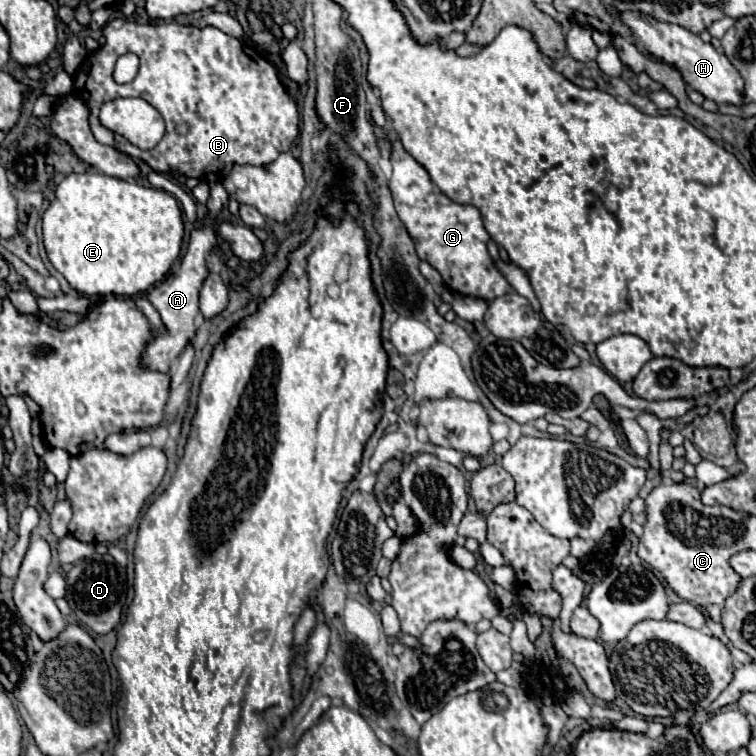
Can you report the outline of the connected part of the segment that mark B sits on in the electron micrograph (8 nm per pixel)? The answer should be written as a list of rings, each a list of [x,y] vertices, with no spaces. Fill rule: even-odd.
[[[124,19],[110,21],[104,27],[104,37],[106,45],[88,55],[74,73],[74,93],[90,107],[90,127],[96,141],[142,159],[158,173],[178,169],[186,177],[220,183],[232,165],[266,165],[278,153],[288,151],[298,137],[298,105],[282,87],[276,69],[244,41],[216,27],[140,25]],[[124,53],[138,55],[140,71],[132,83],[118,85],[112,79],[112,69]],[[118,97],[140,97],[164,117],[166,135],[152,151],[142,151],[100,125],[100,107]]]

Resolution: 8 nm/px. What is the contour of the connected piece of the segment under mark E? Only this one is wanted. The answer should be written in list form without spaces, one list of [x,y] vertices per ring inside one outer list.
[[[72,173],[64,177],[64,181],[56,187],[56,199],[42,215],[42,231],[50,263],[66,277],[72,289],[84,295],[134,297],[146,293],[154,283],[168,275],[184,241],[182,211],[170,193],[102,173]]]

